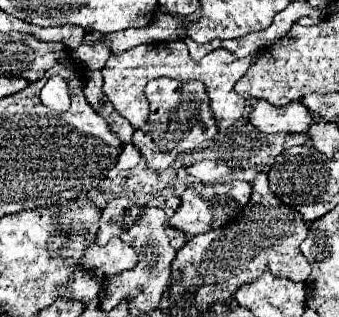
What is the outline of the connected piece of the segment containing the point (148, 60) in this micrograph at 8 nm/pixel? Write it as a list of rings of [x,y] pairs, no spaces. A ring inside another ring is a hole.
[[[182,40],[160,42],[160,44],[142,44],[142,46],[136,46],[132,50],[120,52],[120,54],[112,54],[108,58],[106,66],[100,70],[104,76],[102,90],[110,98],[114,108],[120,114],[124,114],[124,118],[128,118],[128,122],[134,126],[134,130],[138,130],[148,122],[148,114],[150,114],[148,100],[144,96],[144,86],[148,84],[148,80],[154,80],[160,76],[168,76],[174,80],[200,80],[206,86],[206,94],[210,98],[210,108],[212,108],[212,114],[216,120],[216,128],[220,132],[224,132],[244,112],[246,100],[234,92],[234,84],[254,64],[254,58],[256,58],[256,54],[240,60],[230,50],[216,48],[210,54],[206,54],[202,60],[192,60],[186,44]]]

